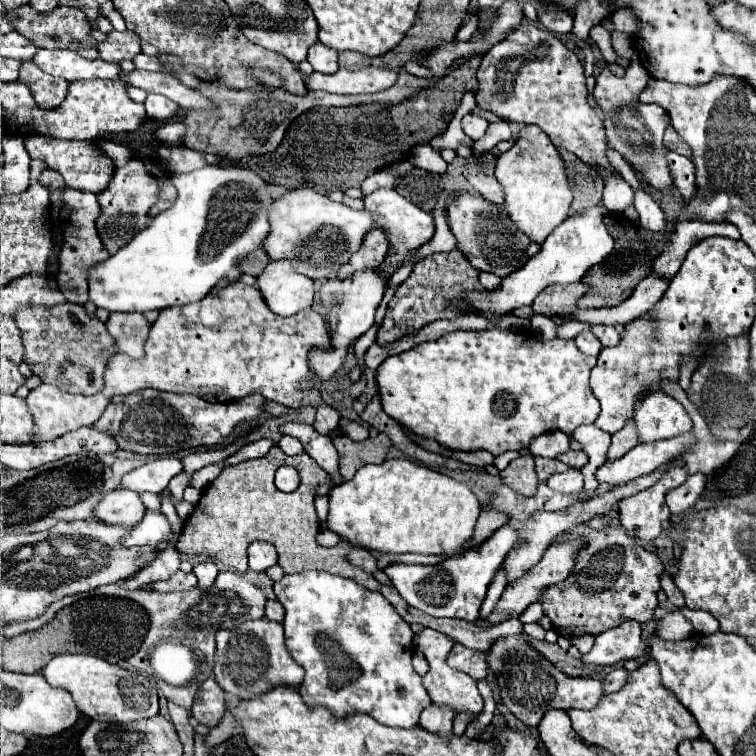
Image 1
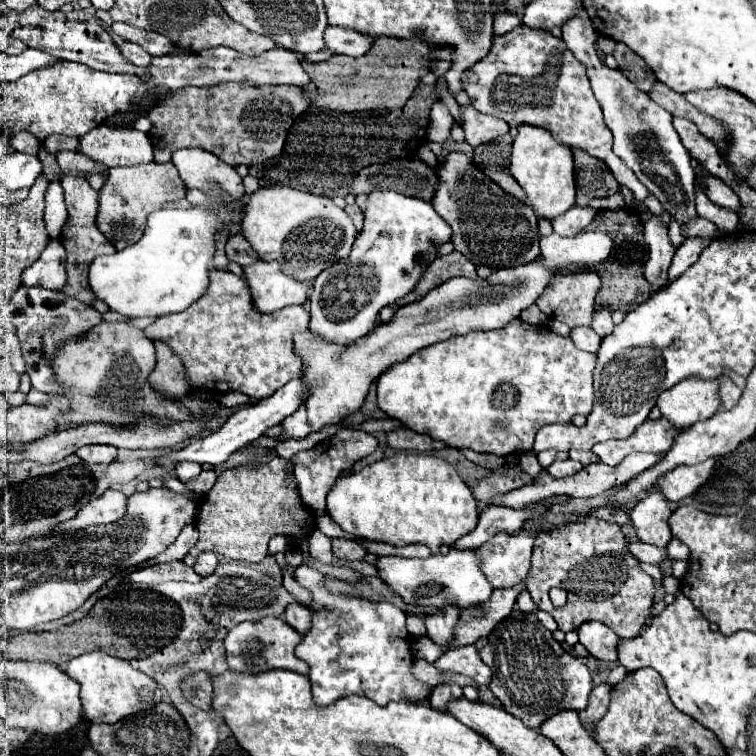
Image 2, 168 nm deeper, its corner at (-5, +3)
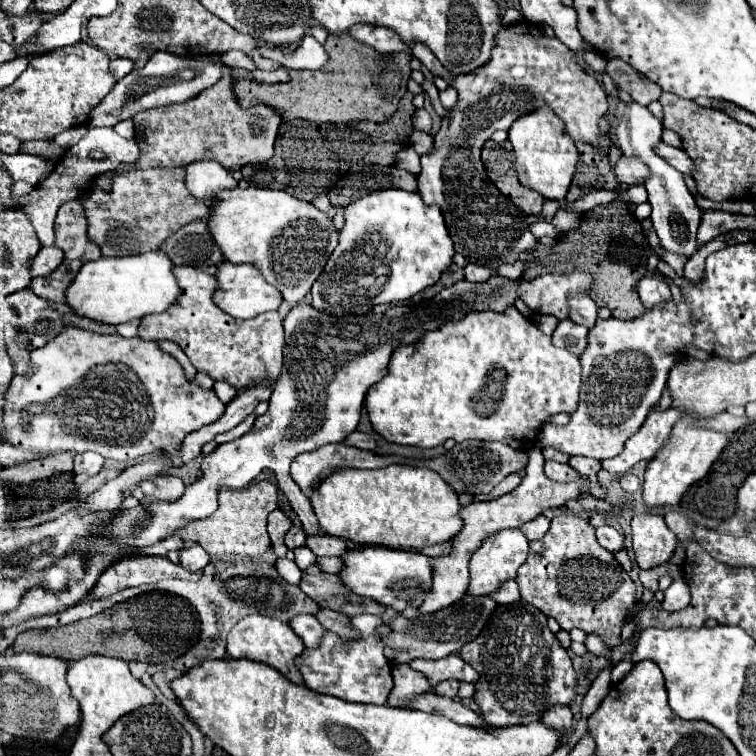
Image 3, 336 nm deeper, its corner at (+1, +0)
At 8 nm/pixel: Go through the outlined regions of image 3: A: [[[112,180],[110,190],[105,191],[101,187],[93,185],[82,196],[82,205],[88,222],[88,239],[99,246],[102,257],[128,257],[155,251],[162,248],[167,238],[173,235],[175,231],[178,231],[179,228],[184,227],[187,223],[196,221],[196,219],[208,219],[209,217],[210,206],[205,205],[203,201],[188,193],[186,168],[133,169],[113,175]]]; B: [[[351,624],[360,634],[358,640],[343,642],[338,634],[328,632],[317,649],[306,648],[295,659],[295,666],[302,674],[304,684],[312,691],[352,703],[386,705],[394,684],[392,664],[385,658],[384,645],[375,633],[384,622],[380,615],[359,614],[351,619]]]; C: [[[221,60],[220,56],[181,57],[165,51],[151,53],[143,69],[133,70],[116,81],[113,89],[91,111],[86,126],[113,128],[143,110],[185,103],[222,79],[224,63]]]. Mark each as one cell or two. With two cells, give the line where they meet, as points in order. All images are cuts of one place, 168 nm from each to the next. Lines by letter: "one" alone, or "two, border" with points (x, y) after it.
A: one
B: one
C: one

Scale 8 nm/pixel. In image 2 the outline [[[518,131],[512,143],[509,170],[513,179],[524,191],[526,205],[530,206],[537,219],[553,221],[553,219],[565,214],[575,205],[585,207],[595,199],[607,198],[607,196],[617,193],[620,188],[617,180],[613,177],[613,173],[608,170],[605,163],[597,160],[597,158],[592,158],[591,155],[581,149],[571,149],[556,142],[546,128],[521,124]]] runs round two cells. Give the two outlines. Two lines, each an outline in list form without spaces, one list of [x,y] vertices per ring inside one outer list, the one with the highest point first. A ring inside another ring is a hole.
[[[521,124],[513,139],[509,170],[524,191],[525,203],[537,219],[553,219],[576,205],[576,180],[572,149],[553,139],[546,128]]]
[[[578,148],[572,149],[572,156],[577,206],[585,207],[595,199],[607,198],[617,193],[620,186],[605,163]]]

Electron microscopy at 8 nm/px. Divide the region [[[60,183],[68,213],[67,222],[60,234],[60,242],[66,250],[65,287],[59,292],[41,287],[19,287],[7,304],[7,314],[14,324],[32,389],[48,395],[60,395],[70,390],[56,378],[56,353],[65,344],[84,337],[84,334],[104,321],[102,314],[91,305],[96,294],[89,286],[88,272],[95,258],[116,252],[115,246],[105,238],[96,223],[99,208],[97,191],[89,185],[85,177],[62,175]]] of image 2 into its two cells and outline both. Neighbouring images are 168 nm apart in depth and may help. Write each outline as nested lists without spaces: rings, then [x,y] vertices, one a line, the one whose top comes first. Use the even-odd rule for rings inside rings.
[[[62,175],[60,183],[64,190],[64,201],[68,213],[67,222],[63,225],[60,234],[60,242],[66,250],[66,283],[62,292],[91,305],[92,301],[96,299],[96,294],[89,286],[89,267],[95,258],[114,254],[116,248],[105,238],[97,226],[99,196],[85,177]]]
[[[19,287],[11,302],[7,304],[7,314],[14,324],[17,339],[21,346],[23,359],[26,362],[26,374],[31,378],[32,389],[48,395],[60,395],[69,392],[70,388],[56,378],[56,353],[65,344],[84,337],[93,327],[101,325],[102,314],[90,304],[85,304],[65,292],[52,291],[41,287]]]

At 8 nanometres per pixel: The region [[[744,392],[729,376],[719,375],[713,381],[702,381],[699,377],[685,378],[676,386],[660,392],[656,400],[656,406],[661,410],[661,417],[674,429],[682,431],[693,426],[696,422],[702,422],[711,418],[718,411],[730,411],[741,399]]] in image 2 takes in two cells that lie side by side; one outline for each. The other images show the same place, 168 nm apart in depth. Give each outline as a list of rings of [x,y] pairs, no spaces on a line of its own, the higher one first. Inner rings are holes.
[[[725,374],[718,377],[718,395],[724,411],[730,411],[741,399],[741,395],[744,392],[729,376]]]
[[[685,378],[685,381],[660,392],[656,406],[672,428],[682,431],[696,422],[708,420],[722,409],[718,387],[718,379]]]

